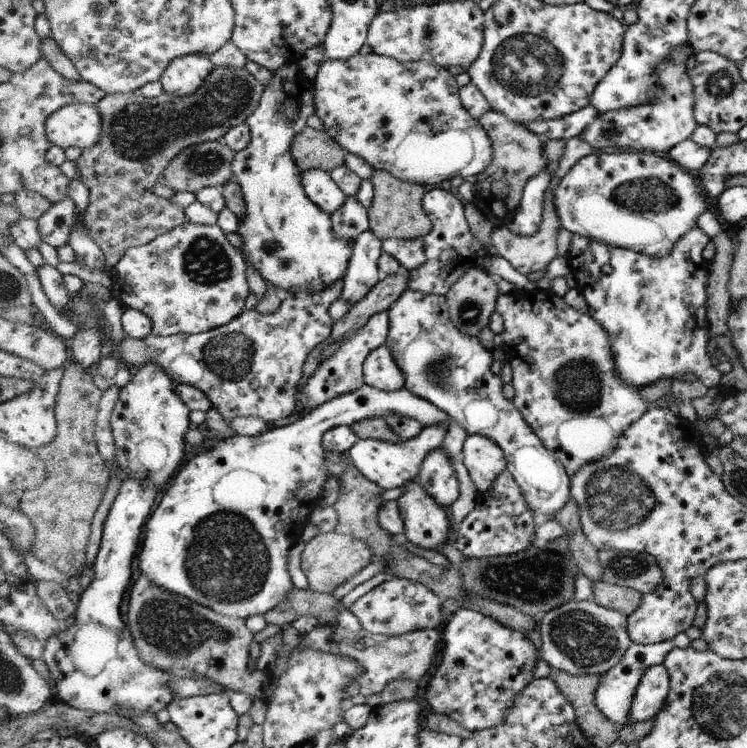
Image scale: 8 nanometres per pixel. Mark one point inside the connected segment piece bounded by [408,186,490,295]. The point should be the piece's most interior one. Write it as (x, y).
(451, 249)

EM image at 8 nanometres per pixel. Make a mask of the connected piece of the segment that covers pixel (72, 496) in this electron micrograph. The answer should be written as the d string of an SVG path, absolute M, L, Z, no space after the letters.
M70 362L60 382L58 398L56 398L58 436L52 444L34 450L46 462L49 468L48 478L42 486L22 492L22 504L19 509L30 516L32 522L35 522L38 527L38 538L33 551L35 556L67 576L78 576L87 566L89 542L93 536L93 521L104 502L103 498L106 498L106 491L112 487L110 468L106 466L97 442L98 419L104 397L105 390L96 386L94 376L87 368Z

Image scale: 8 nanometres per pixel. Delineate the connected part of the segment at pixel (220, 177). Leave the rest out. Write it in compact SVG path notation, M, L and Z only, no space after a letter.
M210 141L186 148L182 154L166 168L162 182L179 192L200 193L208 187L222 187L234 178L233 161L236 153L230 150L223 141Z

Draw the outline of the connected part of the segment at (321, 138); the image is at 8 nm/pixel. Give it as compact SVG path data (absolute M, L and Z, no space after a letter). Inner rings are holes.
M308 126L293 139L290 146L290 154L302 173L316 168L330 172L344 165L345 152L326 131Z

